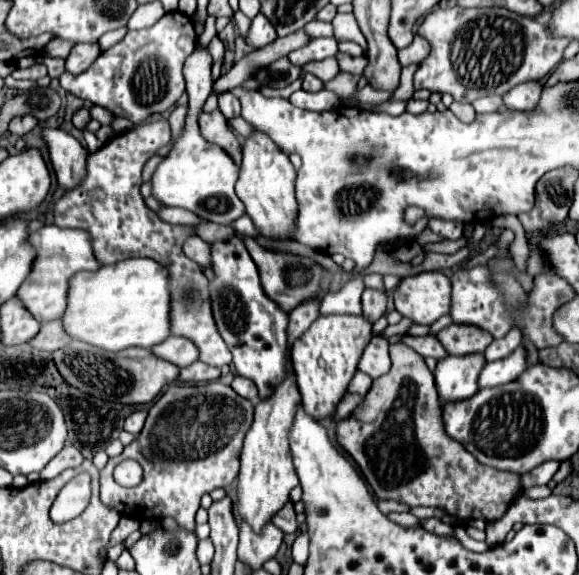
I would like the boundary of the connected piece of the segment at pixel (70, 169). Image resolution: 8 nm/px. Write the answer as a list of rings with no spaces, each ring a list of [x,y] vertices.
[[[45,128],[43,138],[49,146],[49,158],[57,174],[59,186],[65,192],[73,190],[75,182],[85,178],[85,162],[87,162],[89,150],[83,148],[79,140],[75,140],[71,134],[63,132],[61,128],[55,128],[55,130]]]

